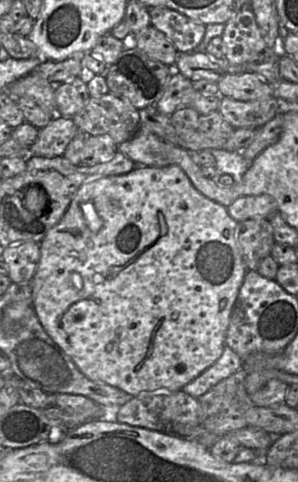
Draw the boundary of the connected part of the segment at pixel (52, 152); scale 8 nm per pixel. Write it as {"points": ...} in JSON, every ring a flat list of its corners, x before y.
{"points":[[55,115,45,127,39,129,36,140,29,147,31,155,46,158,62,156,78,132,79,128,71,117]]}

